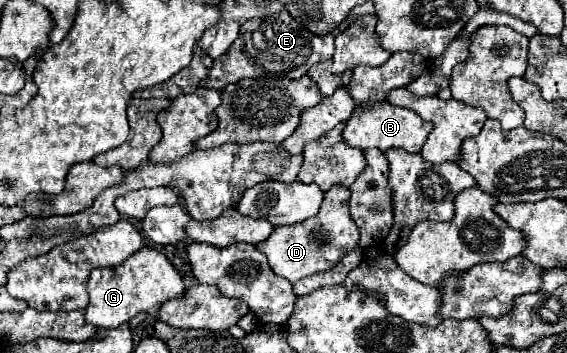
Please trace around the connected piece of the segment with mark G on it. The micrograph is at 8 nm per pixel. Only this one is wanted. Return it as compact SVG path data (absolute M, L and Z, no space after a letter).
M143 248L119 266L95 268L91 272L87 290L89 306L85 308L85 318L101 328L117 328L139 312L151 312L167 300L181 298L185 294L185 284L173 264L165 258L165 254L153 248Z

